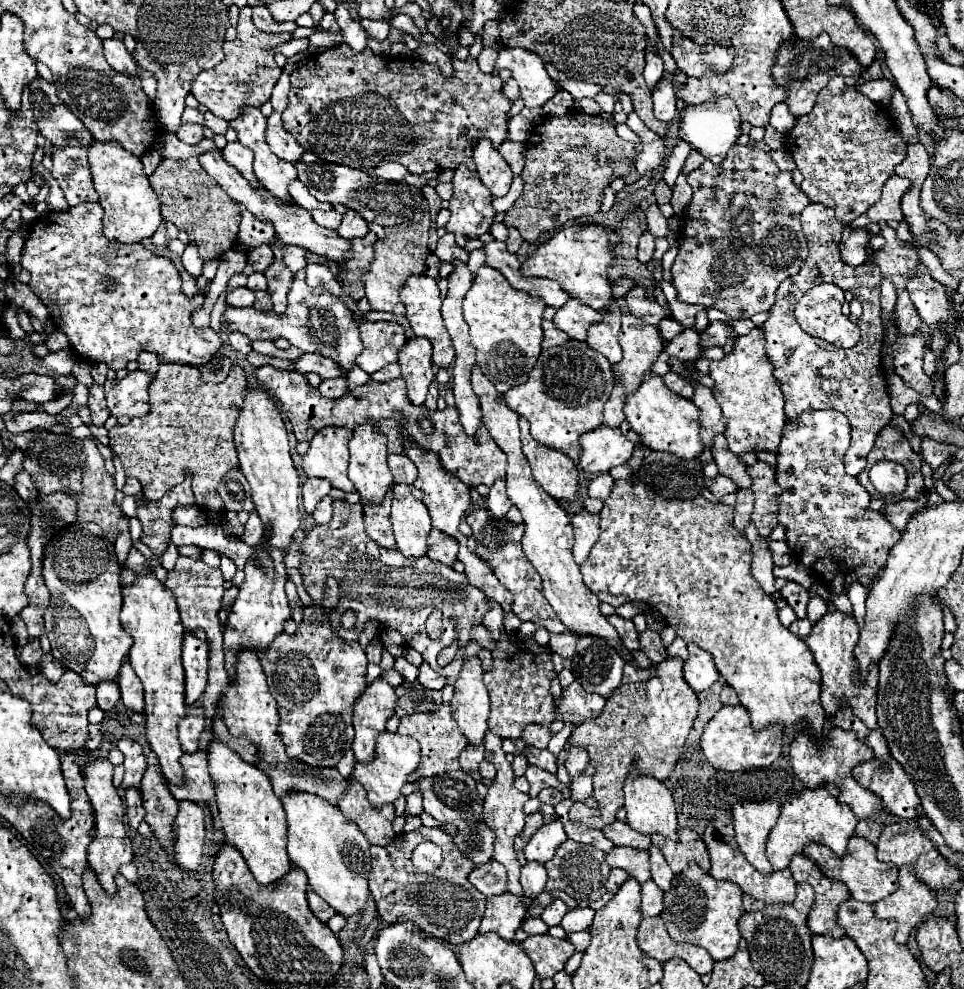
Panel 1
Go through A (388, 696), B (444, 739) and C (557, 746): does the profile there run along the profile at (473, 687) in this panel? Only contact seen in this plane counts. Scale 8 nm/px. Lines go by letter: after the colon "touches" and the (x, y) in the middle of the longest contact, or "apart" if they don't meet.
A: apart
B: touches (457, 724)
C: apart

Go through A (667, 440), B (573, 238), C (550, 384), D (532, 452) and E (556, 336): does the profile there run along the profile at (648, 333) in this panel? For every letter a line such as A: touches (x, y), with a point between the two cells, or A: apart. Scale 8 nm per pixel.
A: touches (640, 383)
B: touches (610, 290)
C: touches (612, 372)
D: apart
E: apart

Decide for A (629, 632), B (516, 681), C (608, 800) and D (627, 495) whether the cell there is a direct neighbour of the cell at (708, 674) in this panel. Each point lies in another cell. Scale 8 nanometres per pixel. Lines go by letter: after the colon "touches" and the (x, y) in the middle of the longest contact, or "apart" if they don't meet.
A: apart
B: apart
C: touches (685, 679)
D: touches (711, 656)

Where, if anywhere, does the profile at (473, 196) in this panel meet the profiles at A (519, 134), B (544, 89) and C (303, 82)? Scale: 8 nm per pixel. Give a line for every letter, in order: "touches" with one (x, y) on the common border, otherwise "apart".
A: apart
B: apart
C: touches (465, 165)

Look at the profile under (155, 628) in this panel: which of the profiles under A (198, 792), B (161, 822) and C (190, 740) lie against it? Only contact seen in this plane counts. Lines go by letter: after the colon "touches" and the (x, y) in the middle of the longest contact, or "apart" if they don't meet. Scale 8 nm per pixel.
A: touches (181, 768)
B: touches (162, 774)
C: touches (177, 731)

